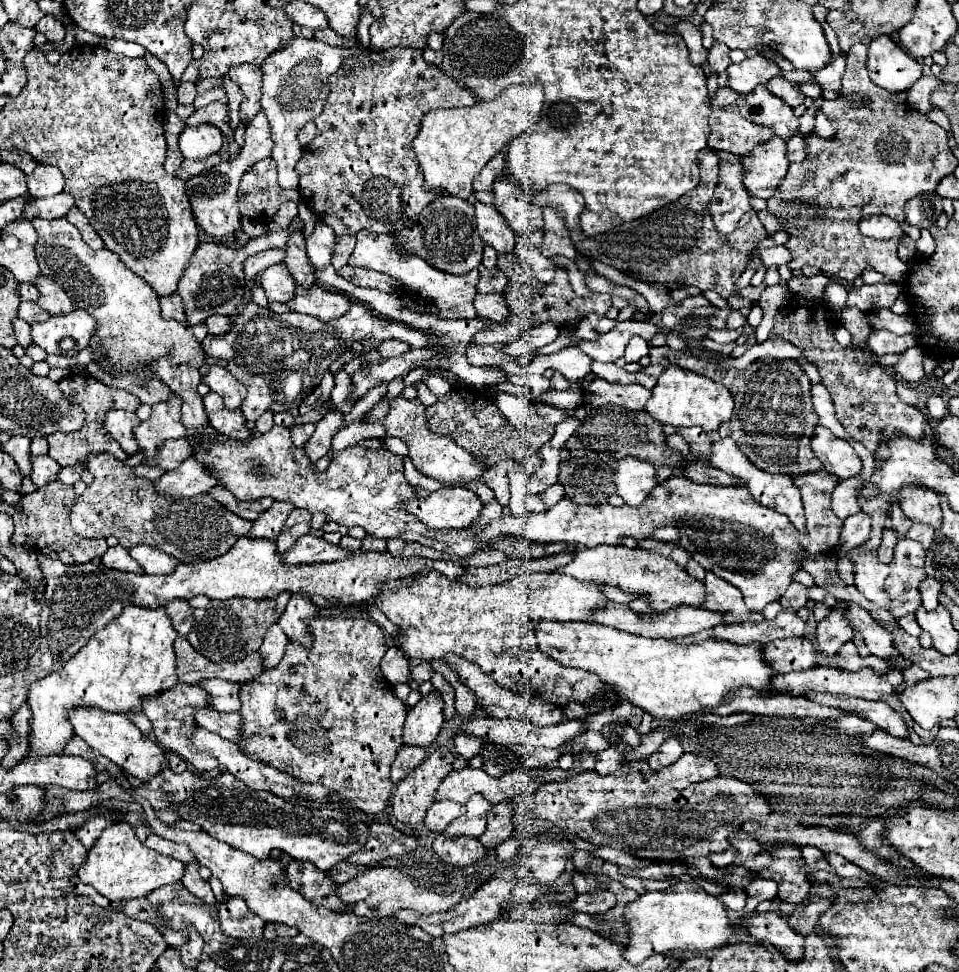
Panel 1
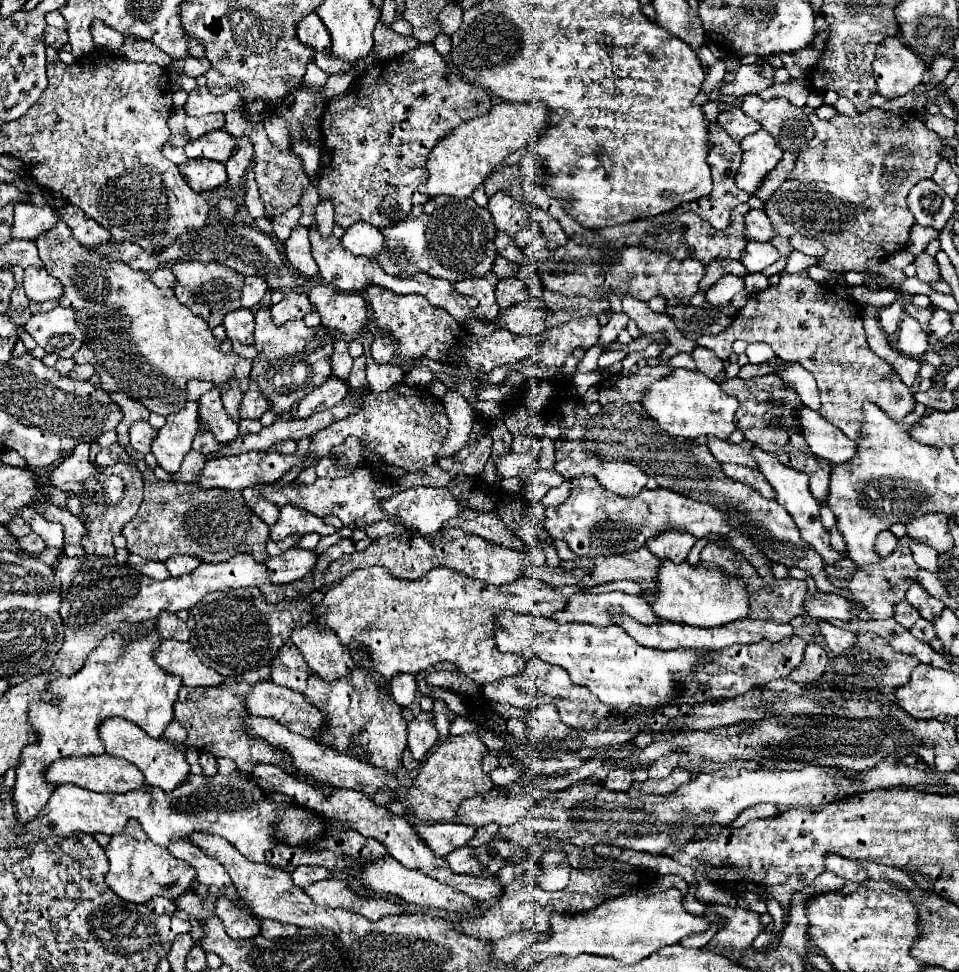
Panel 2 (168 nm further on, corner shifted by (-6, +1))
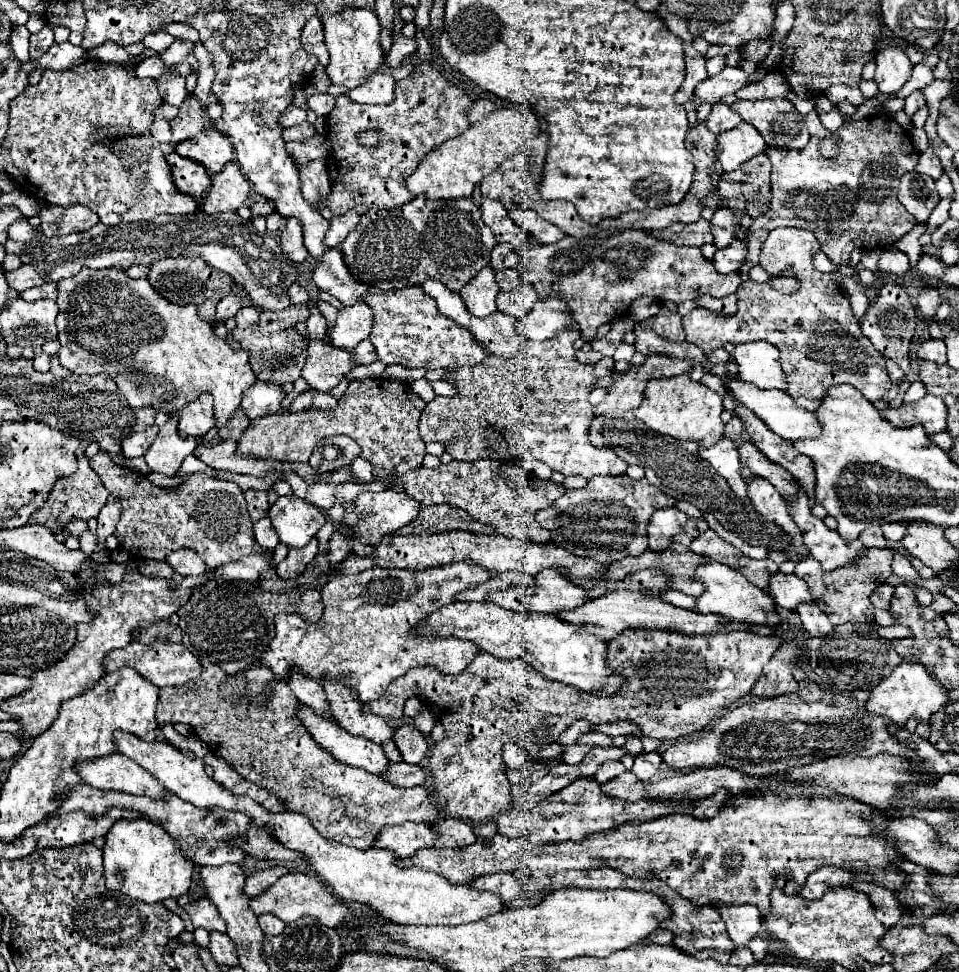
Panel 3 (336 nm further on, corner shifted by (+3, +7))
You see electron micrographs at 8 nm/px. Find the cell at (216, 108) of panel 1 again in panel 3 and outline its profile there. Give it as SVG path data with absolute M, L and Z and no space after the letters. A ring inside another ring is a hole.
M187 96L179 114L171 120L171 132L177 142L183 142L205 128L205 110L195 96Z

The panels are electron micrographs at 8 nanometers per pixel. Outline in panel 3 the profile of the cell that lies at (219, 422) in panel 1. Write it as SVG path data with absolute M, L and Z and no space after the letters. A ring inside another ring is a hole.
M201 394L195 402L187 404L183 410L175 412L179 414L179 434L183 438L187 436L203 436L211 428L215 428L215 416L213 416L213 402L211 394Z

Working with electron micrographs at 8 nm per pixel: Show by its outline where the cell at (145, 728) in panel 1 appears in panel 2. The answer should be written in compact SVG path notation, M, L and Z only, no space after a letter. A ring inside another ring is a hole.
M170 722L170 726L166 728L162 738L170 740L170 742L180 742L180 740L184 740L184 728L180 728L180 724L176 724L176 722Z

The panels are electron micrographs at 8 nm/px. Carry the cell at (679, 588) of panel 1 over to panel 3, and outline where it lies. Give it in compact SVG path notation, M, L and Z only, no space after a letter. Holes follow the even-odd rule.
M707 562L695 570L695 578L703 580L705 584L705 592L697 598L697 610L701 614L713 612L713 614L721 614L727 618L735 618L739 622L755 624L755 626L779 626L781 624L781 618L775 612L775 602L767 598L767 594L763 594L761 588L751 584L737 570L719 562Z

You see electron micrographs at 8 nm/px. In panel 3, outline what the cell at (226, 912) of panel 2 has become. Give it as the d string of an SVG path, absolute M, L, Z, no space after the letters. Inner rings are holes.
M207 896L193 900L183 910L191 916L191 922L193 922L195 928L205 928L207 932L211 932L211 930L225 932L225 928L227 928L219 910L217 910L217 906Z

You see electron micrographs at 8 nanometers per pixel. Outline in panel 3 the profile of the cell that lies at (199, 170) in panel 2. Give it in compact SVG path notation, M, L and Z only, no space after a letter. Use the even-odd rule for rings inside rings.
M175 152L167 154L165 158L167 158L167 164L171 166L171 176L173 176L175 188L187 196L193 196L199 200L211 184L211 176L207 174L207 170L193 160L181 158Z

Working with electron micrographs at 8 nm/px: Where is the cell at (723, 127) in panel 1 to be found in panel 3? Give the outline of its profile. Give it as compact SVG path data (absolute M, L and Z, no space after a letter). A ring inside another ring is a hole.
M723 102L713 104L713 106L711 106L711 112L709 112L707 120L705 120L707 128L709 128L711 132L715 132L715 134L721 134L721 132L725 132L725 130L731 130L731 128L735 128L739 122L741 122L739 114L735 114L735 112L733 112L727 104L723 104Z

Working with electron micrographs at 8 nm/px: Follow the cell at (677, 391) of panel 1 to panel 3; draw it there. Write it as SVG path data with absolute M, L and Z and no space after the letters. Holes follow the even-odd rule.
M687 374L673 376L673 378L661 378L647 382L647 388L643 392L641 406L635 410L635 418L641 420L647 428L651 428L657 434L665 434L679 440L691 440L697 442L701 448L713 446L723 436L723 400L717 392L709 390L701 382L693 382Z

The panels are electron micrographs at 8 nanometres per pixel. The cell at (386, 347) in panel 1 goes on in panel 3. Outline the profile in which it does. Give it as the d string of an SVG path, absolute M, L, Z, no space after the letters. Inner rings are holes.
M363 340L355 350L353 350L353 362L357 366L369 366L377 360L377 354L375 354L375 346L369 342L369 340Z

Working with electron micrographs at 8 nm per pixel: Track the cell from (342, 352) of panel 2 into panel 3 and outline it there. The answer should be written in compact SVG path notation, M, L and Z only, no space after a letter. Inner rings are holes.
M307 302L309 310L311 310L311 316L307 318L307 332L309 336L315 340L327 340L327 322L325 318L321 316L321 312L317 310L317 306L313 302Z

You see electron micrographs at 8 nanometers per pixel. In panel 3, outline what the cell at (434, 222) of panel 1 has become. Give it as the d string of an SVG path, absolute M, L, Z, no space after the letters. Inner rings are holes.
M417 196L405 206L365 212L357 230L341 244L341 252L345 266L357 282L373 284L381 290L395 290L425 282L427 276L459 292L489 264L493 246L495 238L483 224L481 212L471 198L431 202Z

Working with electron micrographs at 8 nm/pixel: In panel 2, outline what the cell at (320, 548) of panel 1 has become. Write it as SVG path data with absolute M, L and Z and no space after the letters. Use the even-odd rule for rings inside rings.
M300 546L290 548L282 556L266 558L270 580L274 584L288 584L292 580L298 580L298 578L302 578L304 574L308 574L316 566L318 558L320 556L314 550L300 548Z

